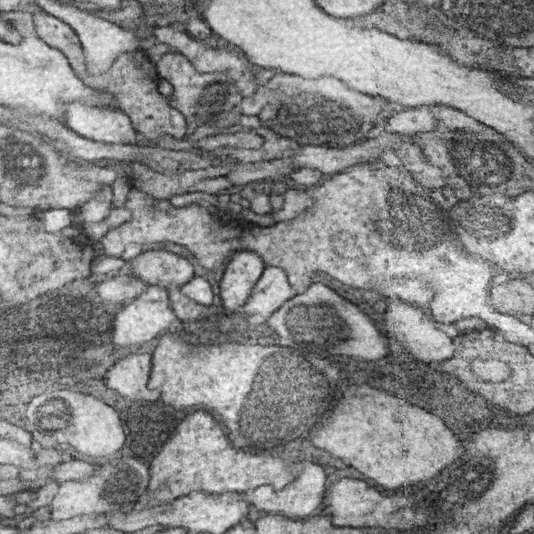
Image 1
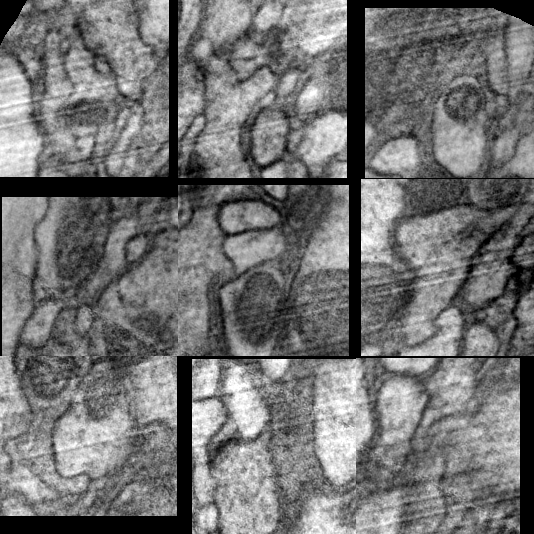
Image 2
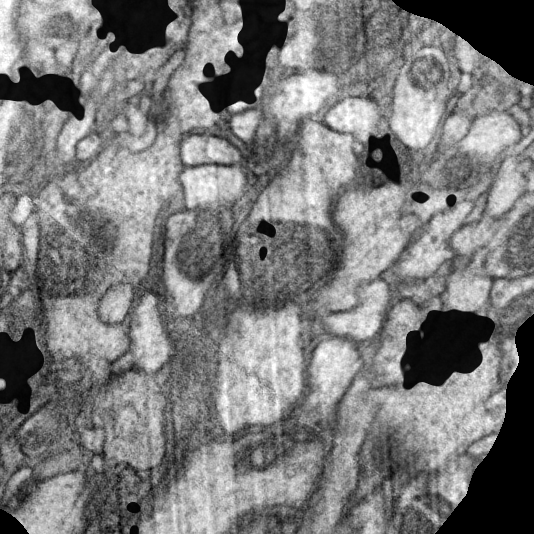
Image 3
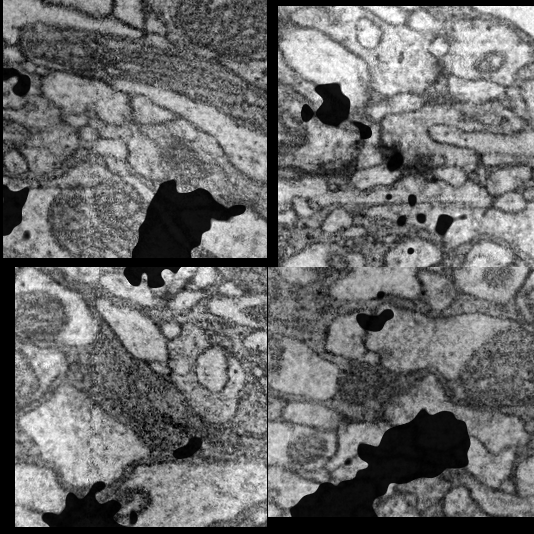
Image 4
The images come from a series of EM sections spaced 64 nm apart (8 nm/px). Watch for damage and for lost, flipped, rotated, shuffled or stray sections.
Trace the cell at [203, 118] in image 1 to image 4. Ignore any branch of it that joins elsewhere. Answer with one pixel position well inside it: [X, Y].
[478, 50]

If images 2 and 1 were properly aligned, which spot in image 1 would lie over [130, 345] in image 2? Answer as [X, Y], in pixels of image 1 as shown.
[398, 210]

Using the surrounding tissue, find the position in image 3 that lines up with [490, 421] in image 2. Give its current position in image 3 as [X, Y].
[417, 401]

